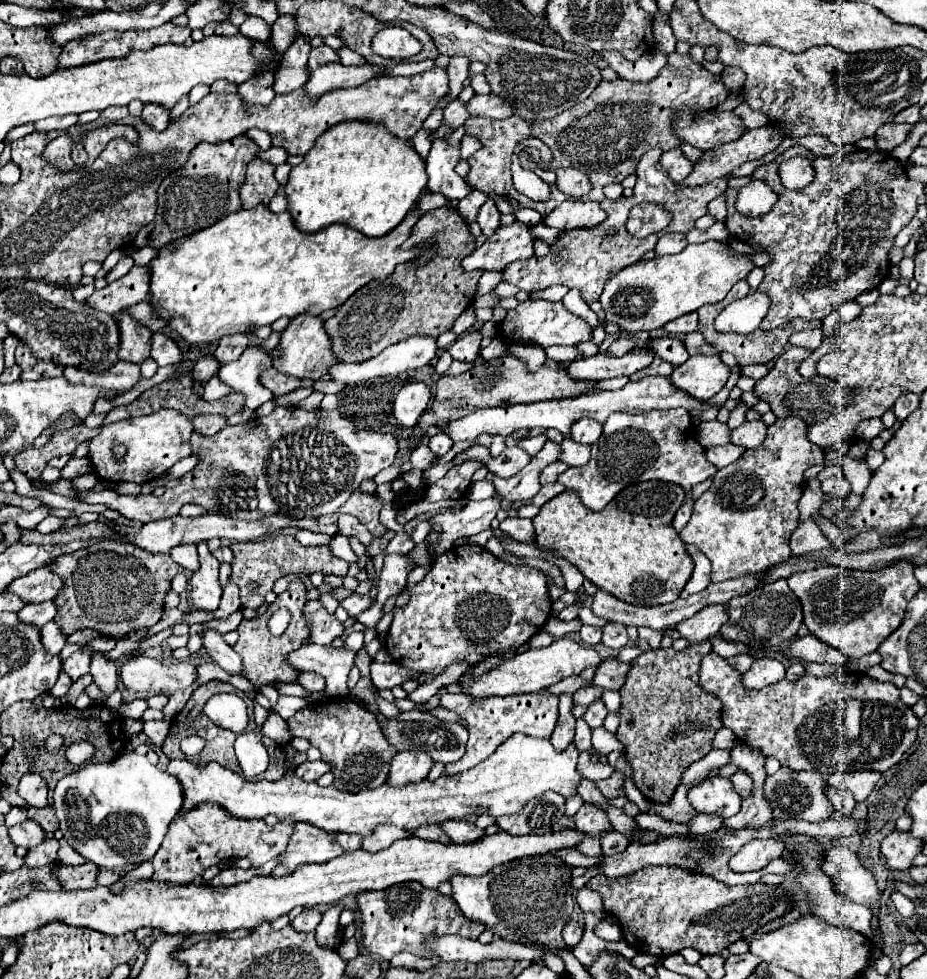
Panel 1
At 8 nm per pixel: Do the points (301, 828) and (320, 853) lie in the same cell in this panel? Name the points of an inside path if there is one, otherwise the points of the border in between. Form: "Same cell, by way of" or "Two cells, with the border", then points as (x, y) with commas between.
Same cell, by way of (310, 840)

